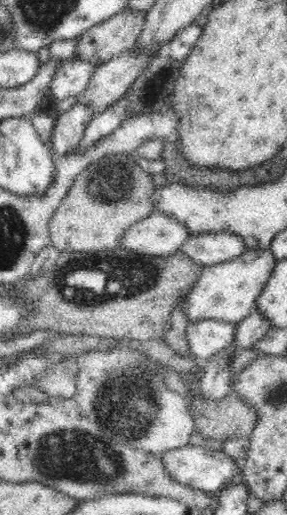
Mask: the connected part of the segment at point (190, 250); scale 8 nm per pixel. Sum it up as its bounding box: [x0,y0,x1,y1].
[181,232,248,266]

